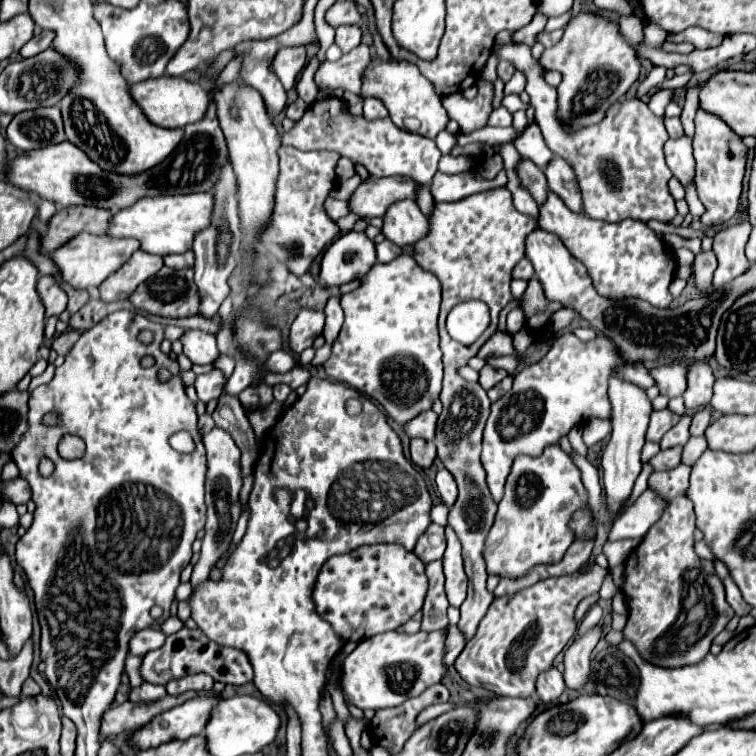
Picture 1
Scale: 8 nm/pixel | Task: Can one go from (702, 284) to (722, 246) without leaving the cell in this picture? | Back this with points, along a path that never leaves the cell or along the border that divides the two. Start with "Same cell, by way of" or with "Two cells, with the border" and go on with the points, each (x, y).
Two cells, with the border (712, 251), (714, 252), (714, 255), (717, 257), (718, 260), (718, 266), (715, 270), (712, 283), (713, 288)

